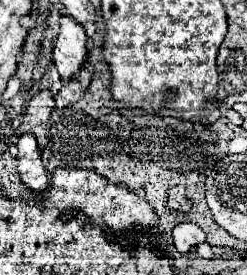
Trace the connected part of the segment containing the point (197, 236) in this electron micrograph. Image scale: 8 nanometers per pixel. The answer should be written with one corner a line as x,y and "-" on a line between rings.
181,222
173,228
173,242
175,242
175,248
185,254
189,252
189,248
193,248
195,244
201,244
205,242
205,232
197,226
197,224
191,224
191,222

